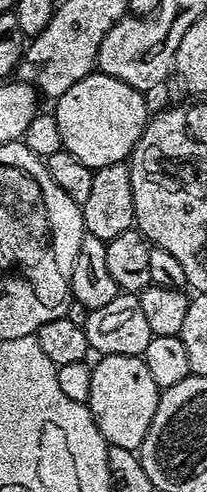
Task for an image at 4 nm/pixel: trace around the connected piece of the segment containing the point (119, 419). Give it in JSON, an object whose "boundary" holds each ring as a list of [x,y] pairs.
{"boundary":[[[115,354],[101,356],[98,364],[92,365],[89,412],[95,418],[95,426],[110,446],[123,446],[123,450],[140,449],[143,438],[155,418],[161,392],[155,378],[147,371],[144,359],[139,356]]]}

